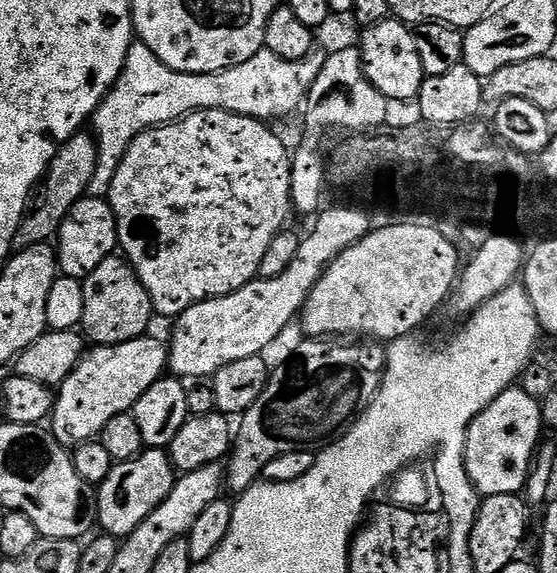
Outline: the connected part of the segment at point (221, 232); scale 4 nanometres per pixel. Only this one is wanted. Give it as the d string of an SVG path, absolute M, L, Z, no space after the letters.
M201 109L198 113L190 113L189 116L181 118L179 121L174 121L172 125L161 125L157 129L149 129L145 133L139 134L131 143L131 147L127 151L127 155L123 155L123 163L119 163L119 171L115 171L115 179L111 179L111 187L109 188L108 202L113 209L115 215L115 223L117 224L117 243L120 252L123 254L126 261L133 266L137 277L143 283L143 287L147 291L147 295L153 304L154 314L158 318L170 317L176 319L181 316L183 311L187 311L191 307L195 307L195 303L203 303L207 299L215 299L223 295L231 295L235 291L239 291L239 287L243 287L248 281L254 280L259 274L259 263L263 263L263 254L267 251L267 247L271 247L271 239L275 239L275 235L280 233L282 229L286 228L285 221L291 214L291 202L289 196L291 195L291 171L293 166L291 164L290 150L285 150L285 145L272 133L270 126L263 121L257 121L253 117L244 117L243 115L235 115L228 113L222 109Z

